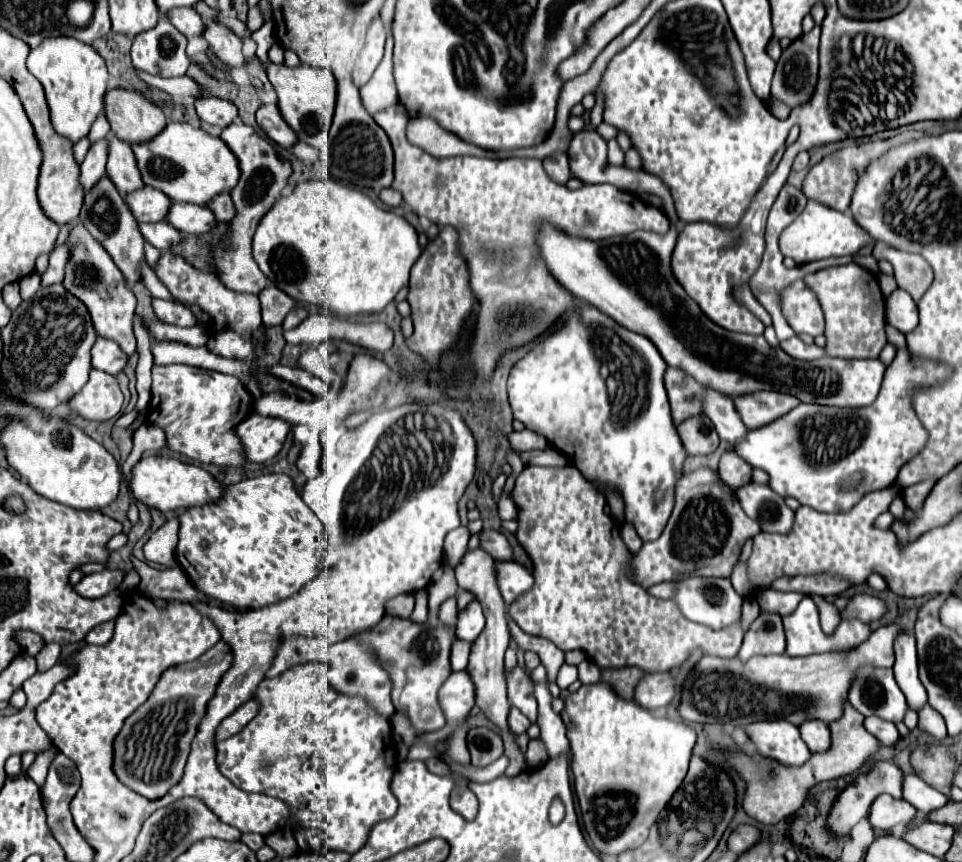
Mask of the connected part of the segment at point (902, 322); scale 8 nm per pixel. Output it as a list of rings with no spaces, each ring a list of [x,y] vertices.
[[[896,289],[886,299],[886,321],[902,333],[910,333],[918,325],[918,307],[904,289]]]

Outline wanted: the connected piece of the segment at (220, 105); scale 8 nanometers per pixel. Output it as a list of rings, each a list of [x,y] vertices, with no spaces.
[[[200,97],[196,99],[194,107],[202,121],[210,125],[218,125],[218,127],[230,125],[238,115],[238,109],[230,101],[220,97]]]

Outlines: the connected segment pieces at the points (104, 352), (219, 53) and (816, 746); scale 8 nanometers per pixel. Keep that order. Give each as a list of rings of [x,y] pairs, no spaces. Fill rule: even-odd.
[[[98,337],[98,341],[92,347],[92,367],[94,369],[118,375],[126,367],[128,359],[130,357],[110,339]]]
[[[210,21],[204,31],[204,39],[210,43],[210,49],[214,55],[226,65],[226,67],[244,67],[246,57],[242,53],[242,39],[232,33],[230,29]]]
[[[806,721],[800,725],[800,733],[812,753],[824,753],[830,749],[830,727],[824,721]]]

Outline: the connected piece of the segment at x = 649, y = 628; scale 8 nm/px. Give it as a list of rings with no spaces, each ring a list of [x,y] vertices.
[[[526,465],[516,477],[514,501],[520,509],[518,515],[518,541],[534,561],[534,587],[518,597],[510,605],[510,617],[530,635],[552,641],[562,651],[582,649],[602,669],[614,667],[640,667],[648,673],[678,669],[694,651],[714,657],[736,657],[744,639],[744,627],[738,619],[734,625],[712,631],[706,625],[688,621],[676,607],[674,601],[656,599],[646,593],[638,583],[626,579],[626,563],[630,551],[620,539],[620,527],[614,525],[612,517],[604,513],[606,497],[574,467],[540,467]]]

